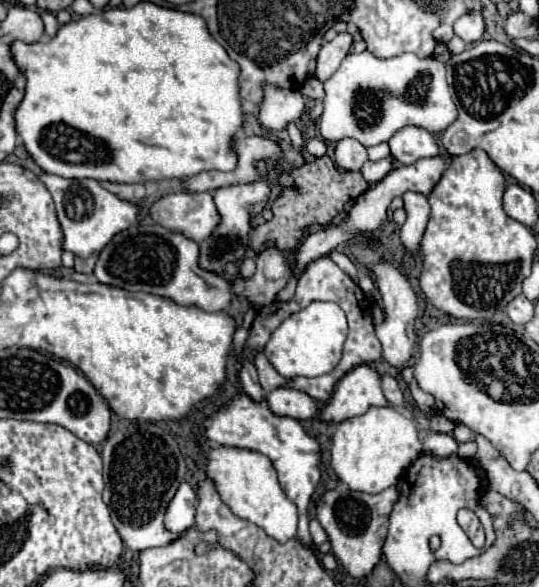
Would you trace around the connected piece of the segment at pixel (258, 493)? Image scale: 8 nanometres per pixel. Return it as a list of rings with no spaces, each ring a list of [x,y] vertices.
[[[215,447],[207,455],[207,477],[215,483],[229,509],[247,521],[253,521],[277,541],[289,541],[297,535],[297,505],[279,485],[273,463],[263,453],[239,447]]]

